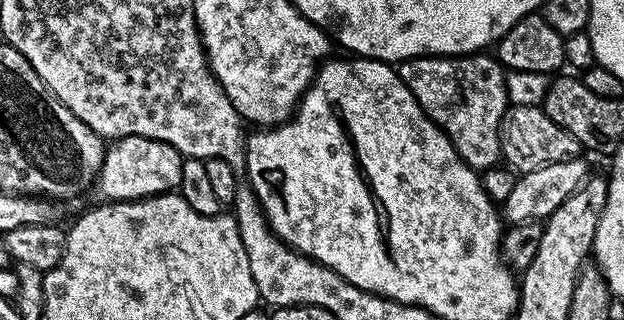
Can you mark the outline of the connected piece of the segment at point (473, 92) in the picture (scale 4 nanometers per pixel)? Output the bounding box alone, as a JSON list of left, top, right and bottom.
[399,54,510,170]

